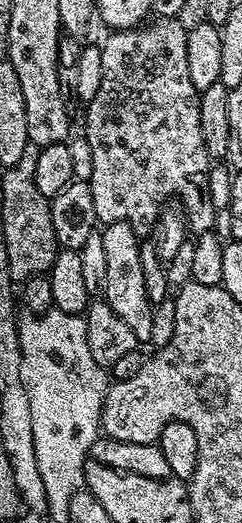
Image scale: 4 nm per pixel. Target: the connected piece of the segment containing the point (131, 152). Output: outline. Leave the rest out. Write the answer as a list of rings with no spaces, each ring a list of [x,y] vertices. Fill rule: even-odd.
[[[158,17],[153,21],[155,23],[147,22],[123,31],[111,30],[102,40],[100,58],[104,78],[100,81],[96,97],[92,97],[92,101],[84,107],[84,137],[88,145],[92,145],[92,177],[89,184],[99,224],[124,221],[132,225],[140,237],[149,236],[146,234],[155,230],[158,216],[171,201],[183,201],[190,196],[187,203],[190,212],[184,215],[187,223],[198,219],[198,215],[194,215],[194,207],[198,207],[198,211],[206,211],[202,203],[212,203],[208,189],[212,160],[204,145],[204,133],[200,133],[200,92],[196,85],[192,85],[192,76],[188,74],[187,29],[180,25],[177,17]]]

